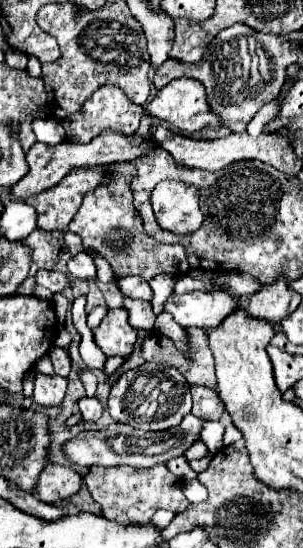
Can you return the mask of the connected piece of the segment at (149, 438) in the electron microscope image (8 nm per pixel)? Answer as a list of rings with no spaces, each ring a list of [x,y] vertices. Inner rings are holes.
[[[187,414],[181,424],[169,428],[167,432],[139,432],[129,430],[129,424],[109,424],[105,430],[87,430],[79,432],[75,438],[61,444],[65,458],[77,466],[133,466],[133,468],[153,468],[155,464],[165,464],[171,458],[183,456],[187,448],[199,440],[205,420],[197,420],[197,416]]]

